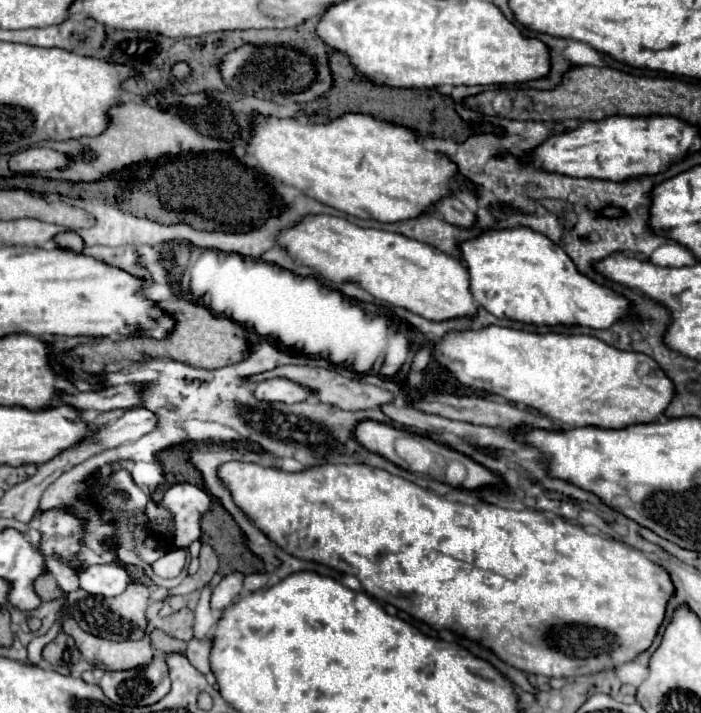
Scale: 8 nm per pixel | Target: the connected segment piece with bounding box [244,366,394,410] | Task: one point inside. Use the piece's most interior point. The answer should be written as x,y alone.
328,386

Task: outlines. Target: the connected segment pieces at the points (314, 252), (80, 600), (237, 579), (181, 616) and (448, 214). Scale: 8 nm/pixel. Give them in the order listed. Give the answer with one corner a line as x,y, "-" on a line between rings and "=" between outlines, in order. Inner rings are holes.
306,216
298,226
282,232
278,236
278,244
288,250
288,254
304,264
314,268
320,276
330,278
332,282
354,282
360,284
366,292
370,292
374,298
390,302
394,306
406,308
426,320
432,322
444,322
452,318
474,318
478,314
478,304
470,292
470,280
468,280
468,268
454,256
440,252
438,248
406,238
402,234
386,232
386,230
374,230
374,228
360,228
346,218
338,216
=
130,584
120,596
112,596
112,598
102,598
102,596
94,596
84,592
82,588
74,590
68,594
66,600
66,608
68,614
72,614
72,618
76,620
76,624
94,636
100,638
108,638
108,640
140,640
146,636
146,608
150,604
150,590
142,584
=
238,572
224,576
222,582
212,592
210,608
218,610
218,612
228,608
232,604
232,600
236,600
236,596
242,594
242,580
244,580
244,574
238,574
=
182,608
168,618
158,616
158,628
172,638
194,638
194,618
192,610
=
450,196
438,202
436,212
440,214
440,218
444,218
448,224
454,224
458,228
472,228
476,224
476,214
472,210
468,210
458,196

